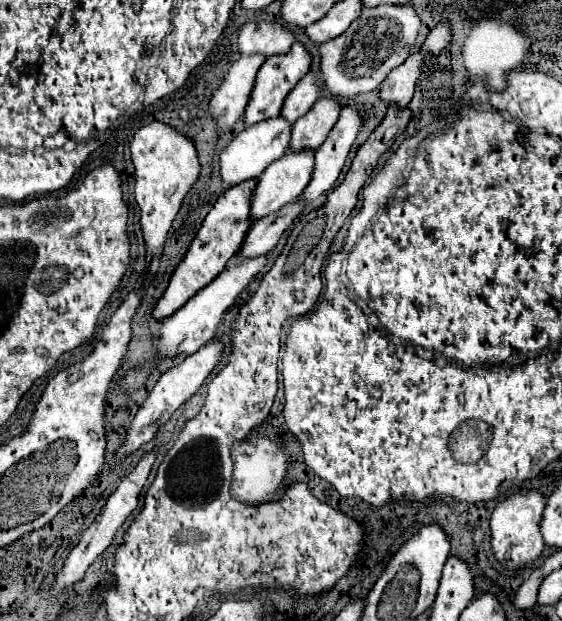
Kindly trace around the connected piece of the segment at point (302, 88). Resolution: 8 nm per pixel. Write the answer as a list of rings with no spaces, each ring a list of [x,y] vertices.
[[[307,74],[285,98],[285,104],[281,108],[281,116],[293,124],[297,118],[305,116],[311,110],[311,106],[317,102],[317,98],[319,98],[317,78],[313,74]]]

